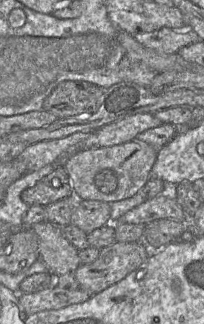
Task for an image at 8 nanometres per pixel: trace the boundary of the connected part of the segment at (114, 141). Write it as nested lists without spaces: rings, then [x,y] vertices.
[[[138,113],[118,119],[91,132],[87,139],[76,146],[57,165],[61,165],[66,157],[77,151],[124,144],[135,140],[140,133],[162,124],[153,113]]]

